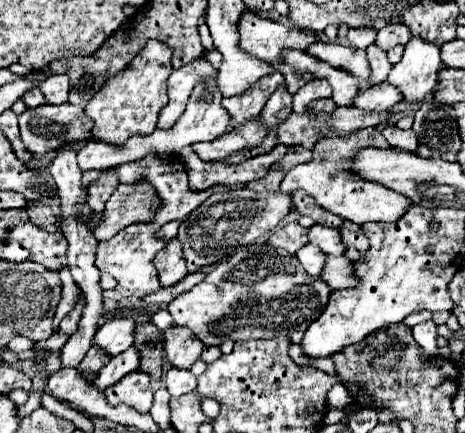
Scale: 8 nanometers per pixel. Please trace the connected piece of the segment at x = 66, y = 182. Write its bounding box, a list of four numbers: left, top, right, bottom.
[48,147,104,367]

